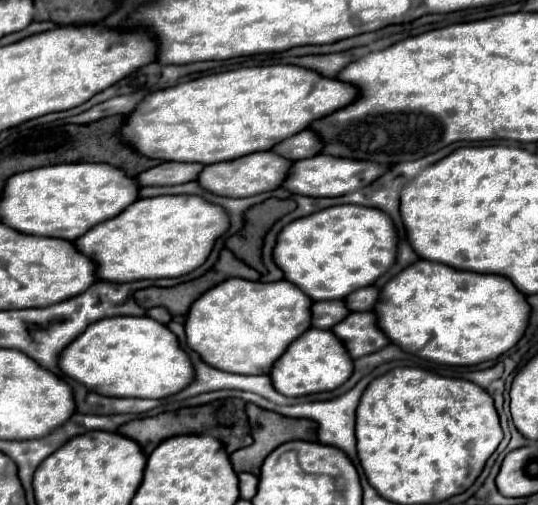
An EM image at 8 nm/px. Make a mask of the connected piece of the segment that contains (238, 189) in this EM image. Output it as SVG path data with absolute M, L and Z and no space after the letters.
M254 152L230 162L220 162L220 164L212 164L206 166L200 176L198 182L202 188L210 190L212 194L218 196L230 196L230 198L246 198L246 196L256 196L262 192L270 192L276 190L284 184L284 180L288 178L288 170L292 168L292 160L278 156L276 152Z

